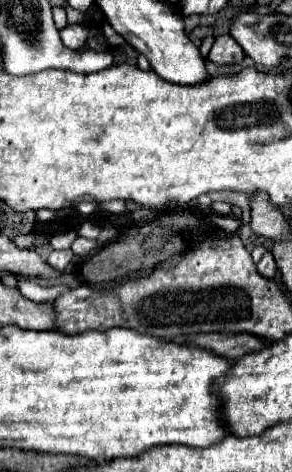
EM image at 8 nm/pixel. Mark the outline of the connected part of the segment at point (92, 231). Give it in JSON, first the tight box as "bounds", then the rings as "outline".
{"bounds":[77,222,101,240],"outline":[[[83,222],[83,224],[79,226],[77,234],[83,236],[83,238],[89,238],[89,240],[97,240],[97,236],[101,234],[101,226],[91,224],[91,222]]]}

